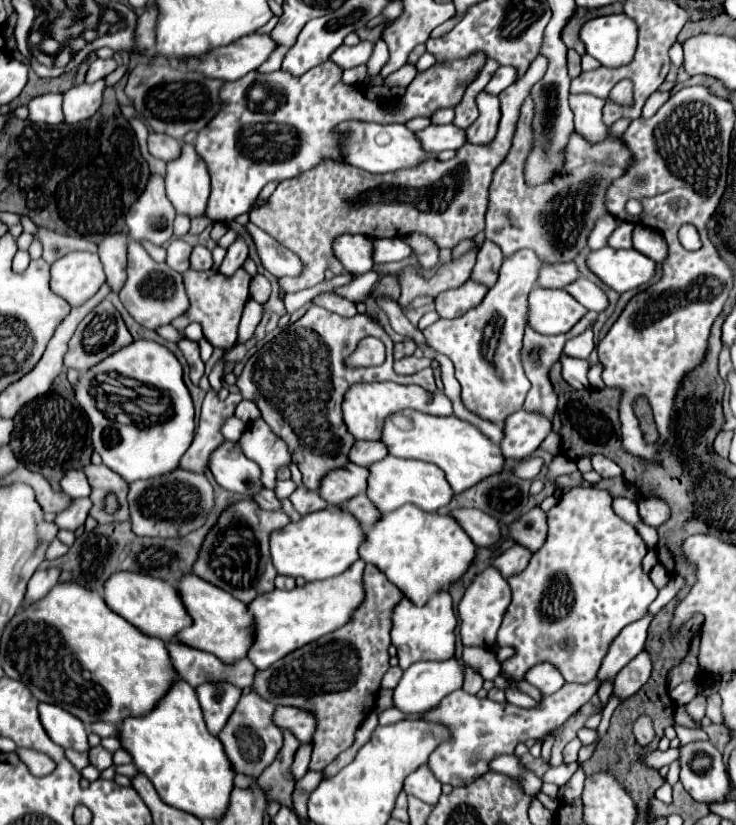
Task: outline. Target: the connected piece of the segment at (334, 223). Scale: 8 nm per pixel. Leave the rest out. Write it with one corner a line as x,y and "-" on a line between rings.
536,57
536,61
530,65
528,73
524,75
524,81
520,81
520,85
512,83
508,89
504,89
504,91
498,95
498,97
500,97
500,109
502,109
504,113
502,113
502,119
500,119
498,135
496,135
496,139
492,141
492,145
488,145
488,147
480,147
480,145
464,145
462,149
456,151
456,157
452,157
452,159
448,159
448,161
428,159
428,161
418,163
416,167
408,167
408,169
400,169
400,171
392,171
392,173
382,173
382,175
364,173
362,169
352,169
350,165
344,165
344,163
334,161
334,159
322,159
316,167
308,169
306,173
300,173
300,175
296,175
296,177
292,177
292,179
284,179
284,181
280,181
280,185
276,187
276,191
274,191
272,197
270,197
270,203
264,205
264,207
260,207
260,209
250,211
250,221
252,221
254,225
258,225
262,231
270,233
270,235
272,235
276,241
280,241
284,247
292,249
292,251
294,251
296,255
300,255
300,259
306,263
306,269
304,269
304,273
302,273
300,277
296,277
296,279
292,279
292,277
284,277
284,279
280,279
282,289
284,289
286,293
296,293
296,291
302,291
302,289
314,287
316,283
320,283
320,281
324,279
324,271
326,271
326,269
332,269
336,275
340,275
340,273
342,273
340,263
332,257
332,237
338,237
338,235
344,235
344,233
370,233
370,237
394,237
394,235
396,235
396,237
406,237
406,235
410,235
410,233
414,233
414,231
420,231
420,233
428,233
430,237
434,237
436,243
438,243
442,249
452,249
452,247
454,247
458,241
462,241
464,237
474,237
474,235
478,235
480,231
484,231
484,213
486,213
486,209
488,209
488,185
490,185
490,181
492,181
492,173
494,173
496,165
500,165
500,161
502,161
502,159
506,157
506,153
508,153
508,145
510,145
510,141
512,141
512,133
514,133
514,127
516,127
518,109
520,109
522,101
528,97
528,89
530,89
530,87
540,79
540,75
544,75
544,65
548,65
548,61
544,61
544,57

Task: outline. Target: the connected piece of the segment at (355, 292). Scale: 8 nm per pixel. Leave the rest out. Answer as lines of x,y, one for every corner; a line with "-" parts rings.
354,279
352,283
336,289
336,293
342,295
342,297
346,297
346,299
350,299
350,301
354,301
354,303
360,303
360,301
366,299
372,283
374,281
370,281
370,279

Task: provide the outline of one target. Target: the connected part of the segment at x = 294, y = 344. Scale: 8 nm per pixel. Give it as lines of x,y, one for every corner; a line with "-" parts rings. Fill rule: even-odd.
310,309
302,319
292,323
284,331
280,331
278,339
274,337
260,351
256,351
248,359
242,375
236,381
244,399
254,401
264,421
268,421
268,425
272,425
272,431
286,441
292,453
292,461
298,465
302,473
304,485
312,491
318,489
318,495
330,505
340,505
340,501
352,497
346,503
342,503
340,509
356,517
356,521
364,531
372,529
380,513
372,503
368,503
368,497
362,493
366,489
366,479
364,479
364,469
360,467
368,469
370,463
380,461
384,457
380,457
380,441
354,443
354,437
348,433
348,429
344,429
340,405
346,389
354,383
364,383
364,381
394,381
406,385
408,383
420,385
430,393
436,391
432,367
426,367
414,375
396,375
392,369
394,359
390,353
390,345
394,345
390,335
382,329
380,323
370,319
370,315
366,313
348,319
324,309
322,311
-
368,335
380,339
386,345
386,361
378,367
346,367
344,363
346,357
354,353
358,341
-
346,463
354,463
354,465
346,465

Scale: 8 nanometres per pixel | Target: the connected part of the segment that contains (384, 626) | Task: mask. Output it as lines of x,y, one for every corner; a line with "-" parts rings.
366,565
362,581
364,601
344,627
288,653
276,661
276,665
256,671
254,675
252,691
256,695
272,705
298,707
316,717
310,761
312,771
322,771
352,745
356,729
376,707
380,681
390,667
390,617
392,609
404,595
374,565

